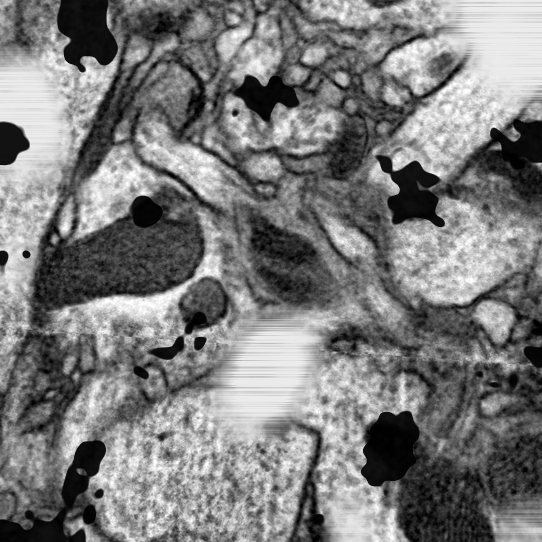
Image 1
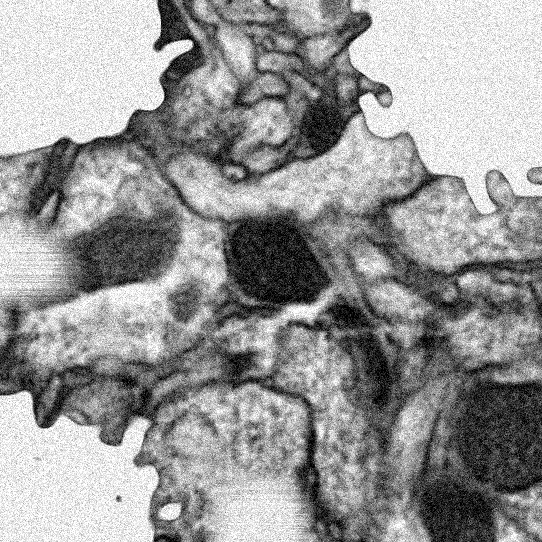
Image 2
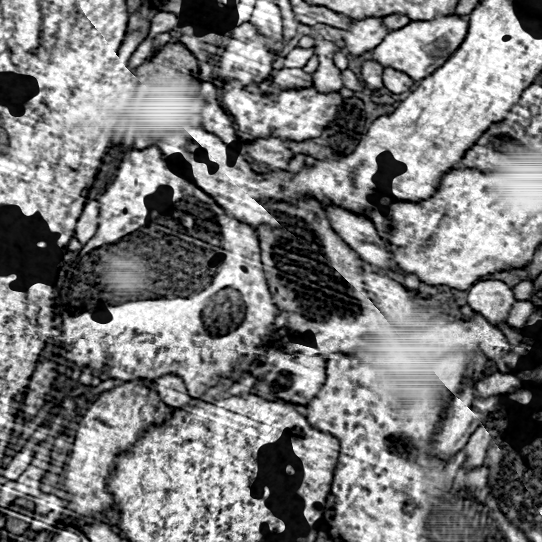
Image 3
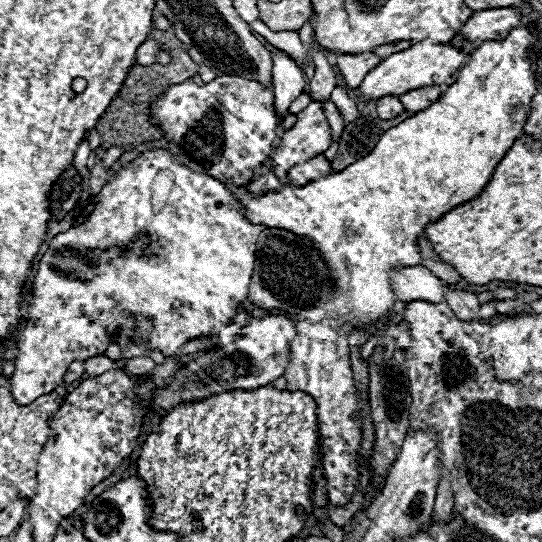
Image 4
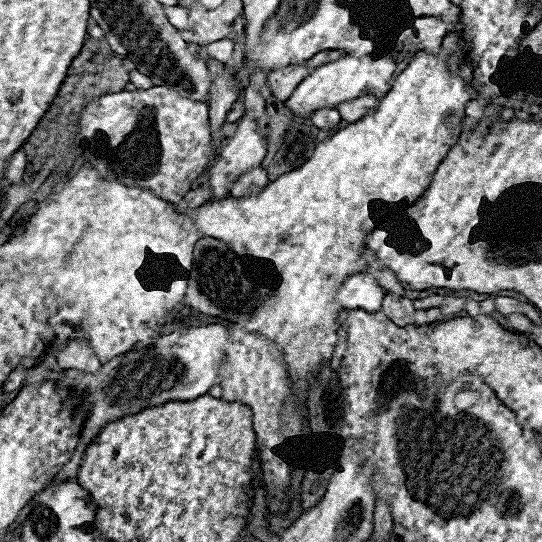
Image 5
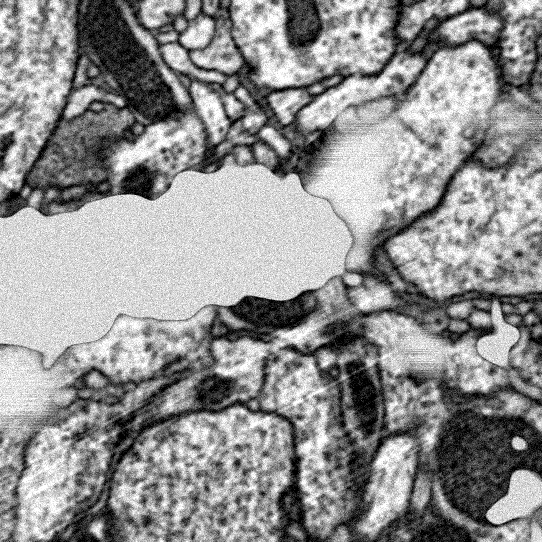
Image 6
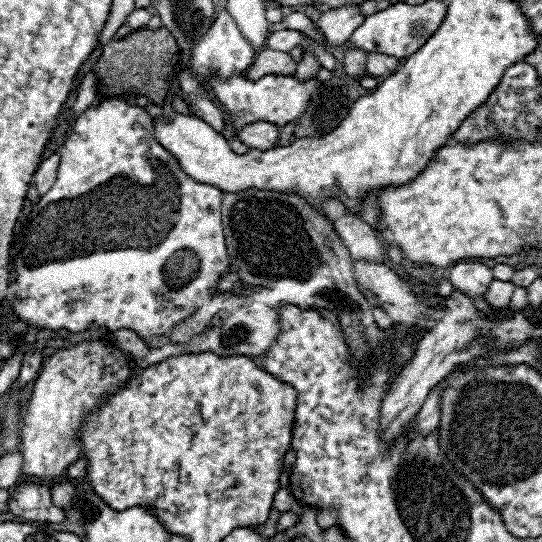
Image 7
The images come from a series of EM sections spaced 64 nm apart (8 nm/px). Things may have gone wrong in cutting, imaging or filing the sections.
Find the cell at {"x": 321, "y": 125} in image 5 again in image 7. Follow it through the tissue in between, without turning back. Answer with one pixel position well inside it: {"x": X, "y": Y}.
{"x": 356, "y": 60}

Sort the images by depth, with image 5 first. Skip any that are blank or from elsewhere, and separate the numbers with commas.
5, 4, 6, 2, 7, 3, 1

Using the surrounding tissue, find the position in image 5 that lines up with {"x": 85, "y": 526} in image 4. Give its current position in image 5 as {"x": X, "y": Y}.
{"x": 24, "y": 537}

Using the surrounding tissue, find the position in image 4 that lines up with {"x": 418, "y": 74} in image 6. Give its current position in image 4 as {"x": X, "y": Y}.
{"x": 463, "y": 62}

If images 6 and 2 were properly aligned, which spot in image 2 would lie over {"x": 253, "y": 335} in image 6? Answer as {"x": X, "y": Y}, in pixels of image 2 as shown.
{"x": 263, "y": 312}

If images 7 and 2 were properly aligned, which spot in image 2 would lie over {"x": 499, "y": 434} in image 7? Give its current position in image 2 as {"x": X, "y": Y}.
{"x": 518, "y": 438}

